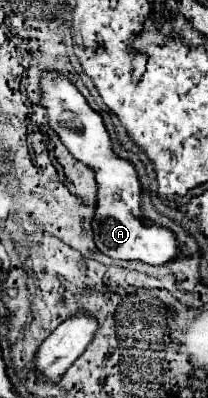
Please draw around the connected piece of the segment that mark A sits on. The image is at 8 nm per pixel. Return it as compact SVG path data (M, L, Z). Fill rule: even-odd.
M43 73L41 77L43 105L49 109L49 125L59 139L71 151L71 155L95 169L97 179L97 213L93 219L97 249L113 259L145 261L149 265L163 265L181 255L181 245L169 227L155 225L141 211L141 183L135 165L121 159L113 151L111 135L103 123L103 117L89 107L85 97L75 89L71 81L55 73Z

